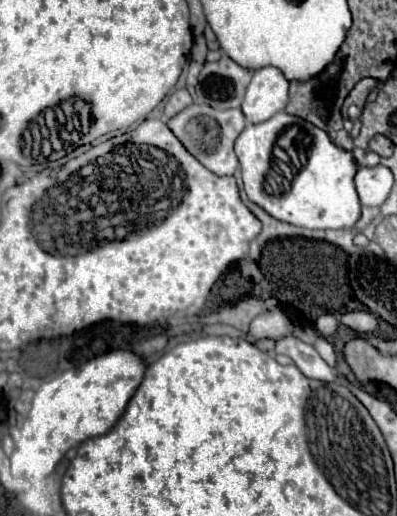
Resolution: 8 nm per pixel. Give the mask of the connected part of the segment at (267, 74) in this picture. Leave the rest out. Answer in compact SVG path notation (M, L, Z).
M266 66L254 72L242 102L242 112L248 122L258 124L266 122L276 112L284 110L286 102L288 102L288 80L280 70Z

